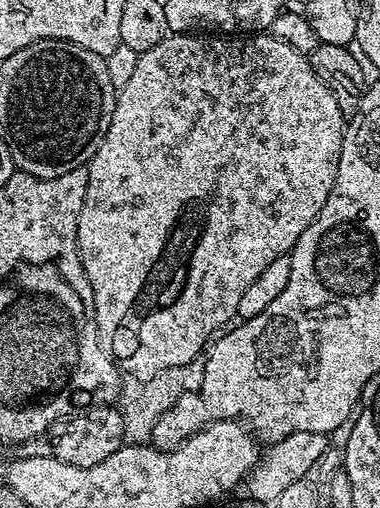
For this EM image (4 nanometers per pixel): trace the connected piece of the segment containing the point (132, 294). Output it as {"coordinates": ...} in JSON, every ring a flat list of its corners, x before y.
{"coordinates":[[167,34,159,42,159,46,151,46,151,50,138,55,135,70,131,73,131,79,127,81,127,86,117,89,117,101,115,110,111,114,111,126,107,126,107,134,103,138,103,142,99,142,99,150,95,150,95,154,87,165,89,169,87,194,83,202,83,210,79,210,79,222,77,223,77,249,79,258,83,262,83,270,87,274,87,282,91,282,97,333,101,339,102,348,108,352,122,373,130,372,138,382,144,382,163,370,190,367,194,363,192,360,197,355,198,359,206,351,210,341,230,323,228,320,237,316,239,301,242,294,247,291,247,286,251,286,251,282,255,282,255,278,259,278,259,274,263,274,263,269,270,262,275,262,275,258,288,256,292,252,295,242,299,242,299,234,303,234,303,230,307,230,307,226,311,226,311,222,319,214,319,210,323,210,323,206,331,194,331,186,335,186,335,174,339,170,339,154,343,146,346,127,347,117,339,110,339,102,335,102,335,94,320,80,315,74,315,70,311,70,308,55,287,46,287,42,279,42,279,38,275,38,272,34]]}

